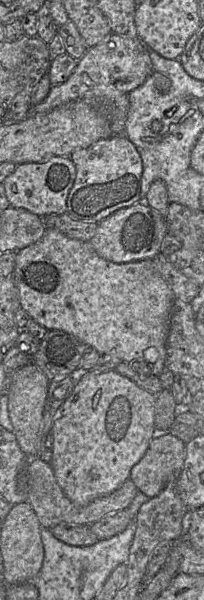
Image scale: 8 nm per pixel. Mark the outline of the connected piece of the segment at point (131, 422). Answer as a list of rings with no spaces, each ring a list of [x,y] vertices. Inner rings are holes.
[[[115,370],[103,373],[80,372],[72,394],[59,408],[53,422],[53,453],[50,464],[59,487],[75,506],[87,506],[94,500],[113,493],[129,479],[132,468],[143,458],[151,440],[157,437],[156,398],[156,395]]]

